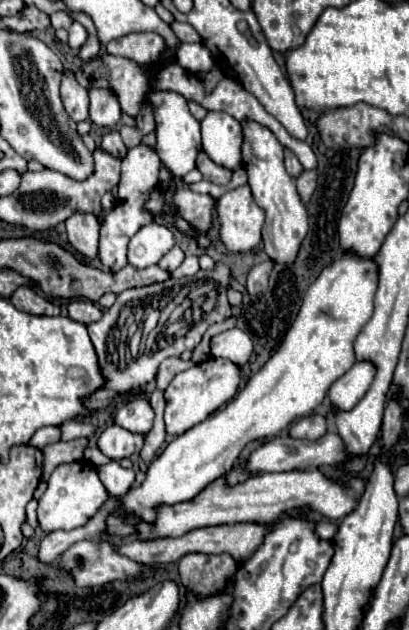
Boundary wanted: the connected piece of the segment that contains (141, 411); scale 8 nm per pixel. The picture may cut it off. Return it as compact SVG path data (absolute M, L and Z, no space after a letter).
M139 397L123 405L115 413L115 425L121 425L123 429L129 429L131 433L141 433L141 435L149 433L149 429L153 427L153 409L149 401Z

